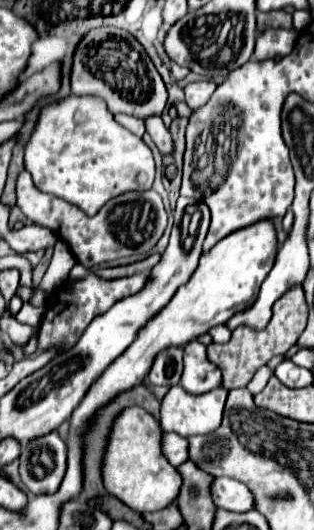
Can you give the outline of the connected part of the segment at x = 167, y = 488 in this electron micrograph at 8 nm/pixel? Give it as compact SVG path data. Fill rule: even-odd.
M128 407L116 419L110 445L104 457L104 487L138 513L154 513L176 503L180 495L180 473L168 463L162 451L162 427L142 407Z

